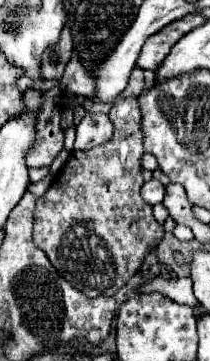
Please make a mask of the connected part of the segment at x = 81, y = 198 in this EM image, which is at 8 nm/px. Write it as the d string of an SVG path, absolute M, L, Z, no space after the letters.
M128 97L116 101L112 105L110 119L116 125L114 137L108 143L92 147L88 151L72 151L70 159L56 175L50 189L36 201L34 211L34 243L48 255L54 269L86 297L114 295L122 285L128 283L130 277L140 271L148 249L152 247L150 243L160 243L164 235L164 227L158 225L152 215L152 205L144 203L140 195L140 187L144 183L140 157L144 153L144 147L138 99Z

